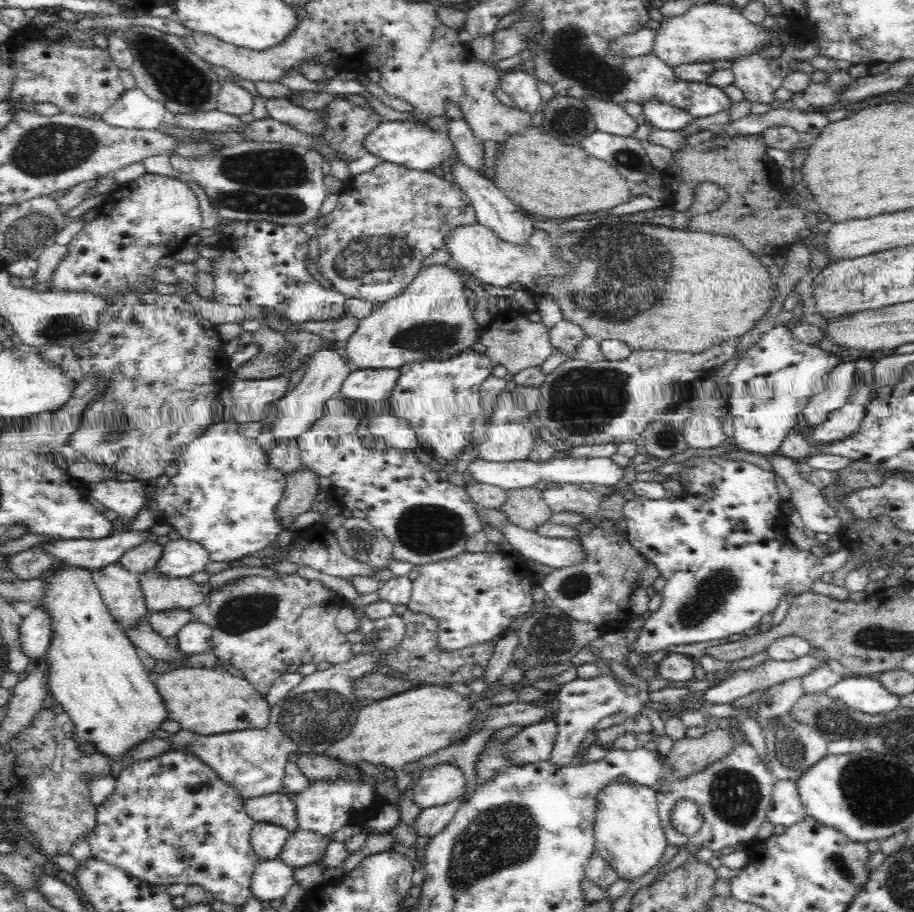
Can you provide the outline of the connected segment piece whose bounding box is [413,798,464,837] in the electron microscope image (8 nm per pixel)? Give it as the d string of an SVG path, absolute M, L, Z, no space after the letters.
M456 798L454 802L448 802L444 805L421 808L418 818L413 822L416 836L433 837L440 834L462 803L464 802L460 802L460 799Z

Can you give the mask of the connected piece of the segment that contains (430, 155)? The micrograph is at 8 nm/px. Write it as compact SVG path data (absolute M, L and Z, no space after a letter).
M401 120L384 121L374 128L364 138L364 151L380 157L382 161L421 172L440 168L442 163L446 164L448 158L456 154L456 149L452 147L452 141L450 141L446 128L428 129L421 123L416 125L415 122Z

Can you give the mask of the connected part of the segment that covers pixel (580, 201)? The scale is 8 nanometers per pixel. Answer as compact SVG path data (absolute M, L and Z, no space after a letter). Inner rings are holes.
M541 125L538 128L514 134L512 138L501 144L496 154L496 171L492 179L493 184L516 206L527 214L536 214L542 218L562 221L569 220L584 213L595 213L600 210L610 210L626 203L634 196L629 182L608 163L592 157L579 146L568 146L558 138L547 134Z

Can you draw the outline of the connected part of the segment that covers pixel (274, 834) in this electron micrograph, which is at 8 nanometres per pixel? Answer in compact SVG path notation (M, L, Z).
M254 823L249 841L254 852L264 860L279 858L280 851L291 832L284 827L270 823Z

